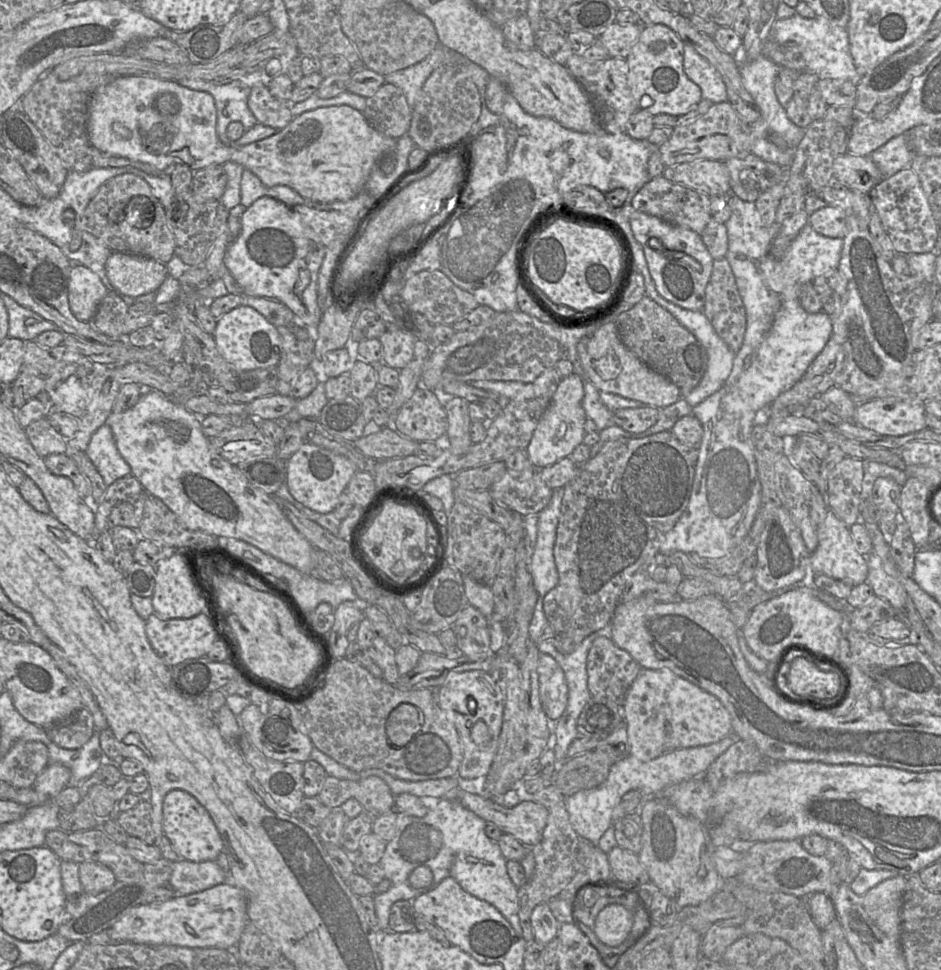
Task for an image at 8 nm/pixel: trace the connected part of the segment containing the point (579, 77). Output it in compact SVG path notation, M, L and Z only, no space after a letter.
M579 53L572 54L564 65L590 97L602 131L608 134L625 133L626 124L637 108L627 82L628 64L625 58L608 57L587 62Z

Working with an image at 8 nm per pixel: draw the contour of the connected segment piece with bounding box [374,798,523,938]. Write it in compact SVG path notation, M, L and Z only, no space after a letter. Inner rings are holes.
M440 798L434 809L423 817L398 814L397 830L387 842L379 862L385 878L391 881L391 888L374 895L375 912L380 932L389 931L391 906L399 900L413 901L423 890L413 888L408 877L419 866L427 866L433 874L432 887L444 878L452 877L468 894L493 905L512 926L516 936L522 938L518 917L517 887L512 883L498 843L485 833L487 822L461 803L449 798Z

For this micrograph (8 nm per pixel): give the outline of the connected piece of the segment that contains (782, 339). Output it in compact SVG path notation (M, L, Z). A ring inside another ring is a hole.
M735 195L730 201L730 210L731 216L724 223L728 235L725 259L733 271L745 306L746 332L741 348L735 353L731 374L724 385L703 402L692 407L691 415L694 415L703 427L692 495L686 510L664 537L660 546L662 553L695 552L702 557L721 558L749 533L762 506L762 487L752 442L753 427L756 424L765 425L770 418L766 415L766 410L781 393L789 390L802 378L810 364L826 346L833 332L832 321L828 314L808 313L801 307L799 290L803 284L837 269L843 239L823 236L807 224L785 254L775 258L770 253L770 245L779 231L780 224L764 226L755 203L743 201Z

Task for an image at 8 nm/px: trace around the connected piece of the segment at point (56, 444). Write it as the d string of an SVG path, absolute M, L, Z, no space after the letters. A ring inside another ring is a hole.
M45 418L32 422L24 430L39 456L45 458L51 454L66 453L68 439Z

